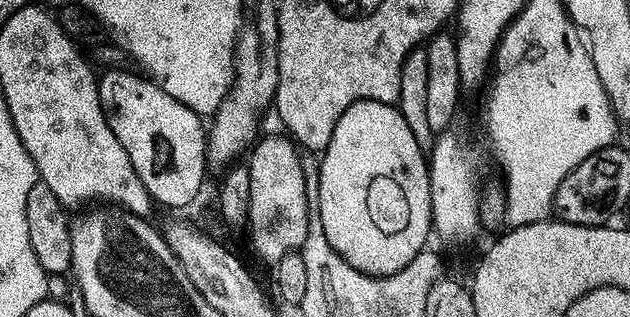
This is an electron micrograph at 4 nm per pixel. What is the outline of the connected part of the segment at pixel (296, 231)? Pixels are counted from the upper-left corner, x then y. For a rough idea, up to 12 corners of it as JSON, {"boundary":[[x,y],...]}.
{"boundary":[[261,135],[247,157],[246,233],[269,266],[303,249],[301,151]]}

